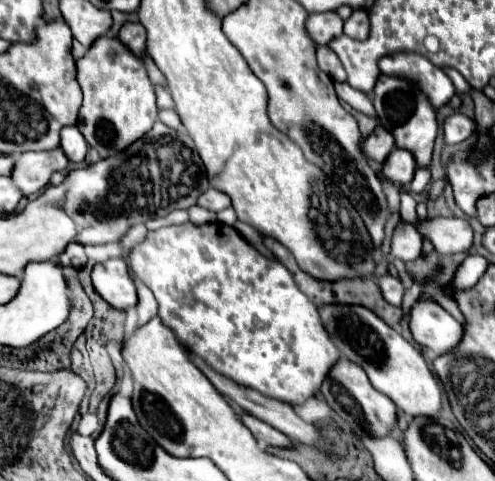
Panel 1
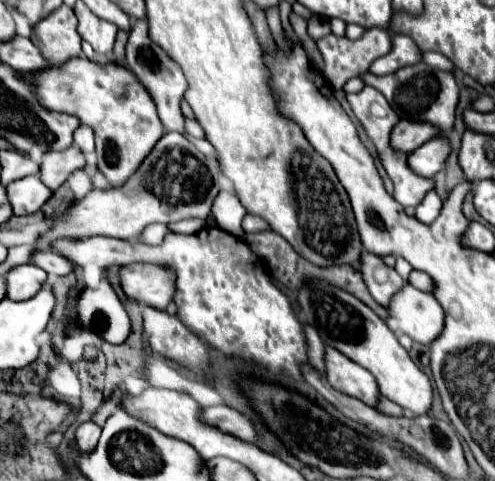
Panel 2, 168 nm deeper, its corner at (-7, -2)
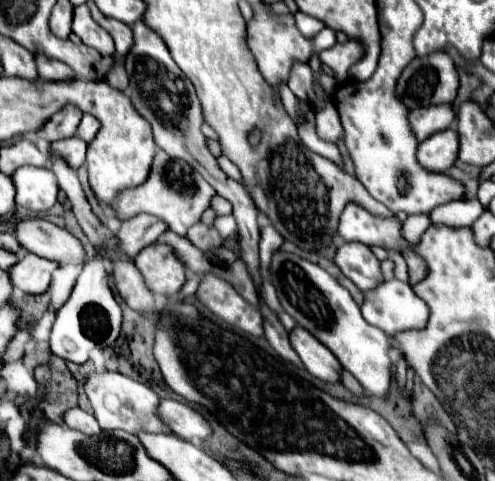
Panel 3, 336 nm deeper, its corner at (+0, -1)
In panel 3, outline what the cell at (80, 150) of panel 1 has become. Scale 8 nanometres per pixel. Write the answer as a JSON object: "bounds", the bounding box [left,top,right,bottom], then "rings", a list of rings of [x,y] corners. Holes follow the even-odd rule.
{"bounds":[77,114,101,142],"rings":[[[83,114],[83,120],[81,120],[79,130],[77,130],[77,136],[81,136],[81,138],[87,140],[87,142],[91,142],[91,140],[95,138],[95,134],[97,134],[99,128],[101,128],[101,124],[99,124],[99,120],[97,120],[95,116]]]}

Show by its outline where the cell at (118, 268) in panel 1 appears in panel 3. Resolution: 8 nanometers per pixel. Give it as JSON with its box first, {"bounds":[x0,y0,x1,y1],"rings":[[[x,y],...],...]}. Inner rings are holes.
{"bounds":[135,242,187,296],"rings":[[[165,242],[149,244],[147,248],[143,248],[139,252],[135,262],[137,262],[137,268],[141,270],[149,290],[155,294],[175,296],[187,280],[187,276],[185,276],[187,266],[181,262],[181,258],[175,254],[175,250]]]}

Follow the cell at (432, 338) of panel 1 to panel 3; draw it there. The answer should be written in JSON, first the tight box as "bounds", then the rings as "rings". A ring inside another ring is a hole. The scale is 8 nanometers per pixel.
{"bounds":[361,280,429,336],"rings":[[[399,280],[381,282],[377,288],[365,292],[361,312],[369,324],[381,328],[389,336],[403,332],[403,330],[411,330],[411,328],[423,328],[429,318],[429,308],[425,306],[425,302],[413,292],[413,288],[409,284],[399,282]]]}

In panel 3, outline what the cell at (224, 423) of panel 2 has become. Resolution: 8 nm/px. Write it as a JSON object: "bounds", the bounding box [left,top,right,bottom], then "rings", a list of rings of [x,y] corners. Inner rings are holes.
{"bounds":[157,398,211,444],"rings":[[[163,398],[157,408],[157,416],[165,420],[165,426],[173,434],[177,434],[187,442],[201,444],[211,440],[211,426],[205,422],[203,414],[189,404]]]}

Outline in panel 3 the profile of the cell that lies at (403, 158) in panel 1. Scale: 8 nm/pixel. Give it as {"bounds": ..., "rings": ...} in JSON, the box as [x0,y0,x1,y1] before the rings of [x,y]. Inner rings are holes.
{"bounds":[417,130,459,172],"rings":[[[441,130],[419,144],[417,160],[431,172],[447,172],[457,158],[459,136],[455,130]]]}

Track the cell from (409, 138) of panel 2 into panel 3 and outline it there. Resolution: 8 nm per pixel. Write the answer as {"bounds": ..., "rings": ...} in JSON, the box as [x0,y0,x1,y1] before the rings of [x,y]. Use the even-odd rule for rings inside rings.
{"bounds":[409,106,455,142],"rings":[[[433,106],[433,108],[415,108],[409,114],[409,122],[413,126],[413,132],[419,142],[423,142],[427,136],[447,130],[455,120],[453,106]]]}

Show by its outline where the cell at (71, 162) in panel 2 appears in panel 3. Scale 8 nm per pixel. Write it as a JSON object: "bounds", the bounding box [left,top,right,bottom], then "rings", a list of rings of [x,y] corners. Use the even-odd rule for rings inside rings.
{"bounds":[53,136,87,168],"rings":[[[73,136],[73,138],[65,138],[65,140],[53,142],[53,150],[57,154],[61,154],[71,168],[79,168],[85,162],[87,142],[81,140],[79,136]]]}

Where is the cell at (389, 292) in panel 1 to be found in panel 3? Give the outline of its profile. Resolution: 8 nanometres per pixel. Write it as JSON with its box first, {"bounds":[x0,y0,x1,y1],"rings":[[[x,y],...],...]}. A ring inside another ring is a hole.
{"bounds":[333,242,383,290],"rings":[[[343,242],[339,244],[333,262],[339,266],[339,270],[361,290],[373,290],[383,282],[379,260],[369,250],[369,246],[361,242]]]}

